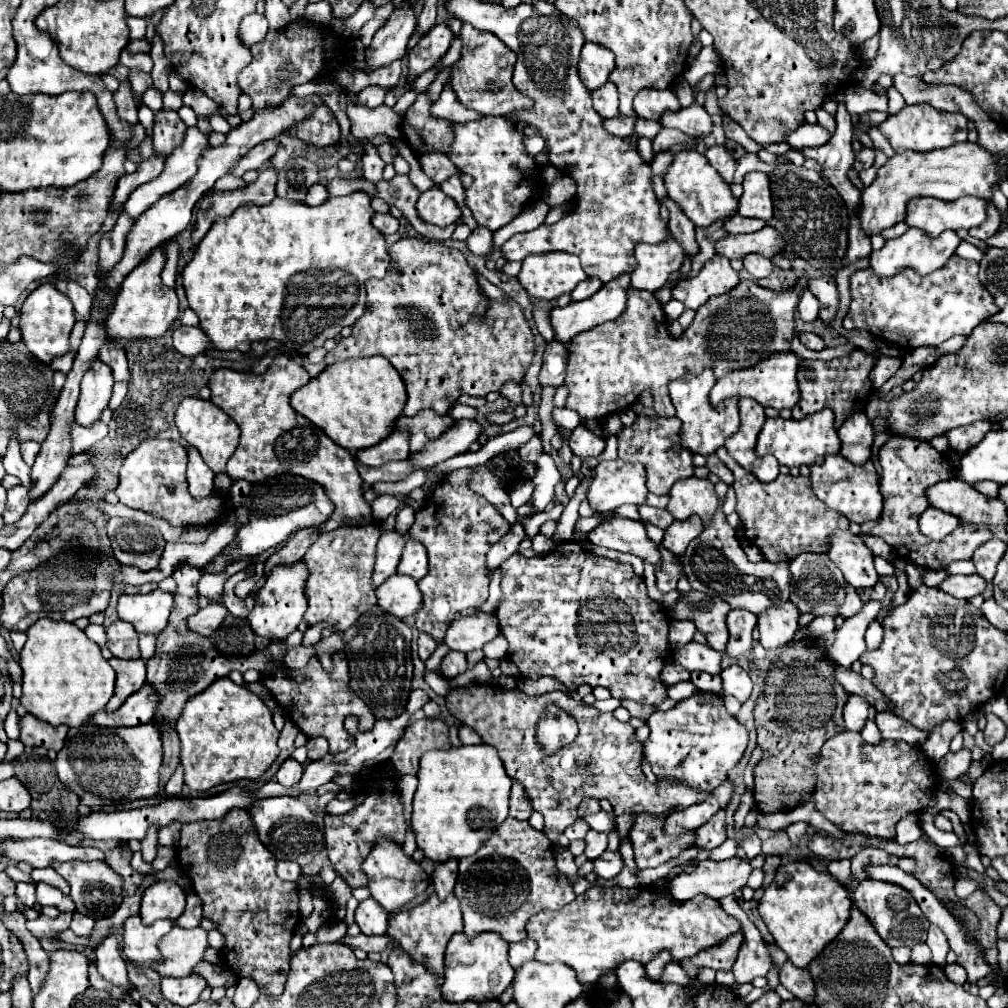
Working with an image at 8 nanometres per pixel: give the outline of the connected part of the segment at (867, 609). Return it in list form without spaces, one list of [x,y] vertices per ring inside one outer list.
[[[870,600],[862,606],[862,610],[844,620],[844,624],[836,632],[836,640],[828,650],[828,656],[844,668],[852,668],[852,664],[866,652],[864,632],[868,624],[878,616],[880,602]]]

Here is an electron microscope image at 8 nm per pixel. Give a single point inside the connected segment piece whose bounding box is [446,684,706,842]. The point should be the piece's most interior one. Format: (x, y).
(605, 761)

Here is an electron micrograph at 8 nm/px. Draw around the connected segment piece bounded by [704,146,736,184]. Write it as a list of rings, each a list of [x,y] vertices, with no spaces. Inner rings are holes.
[[[712,146],[704,152],[704,156],[718,170],[718,174],[724,178],[724,182],[732,184],[732,176],[736,170],[736,160],[732,158],[732,154],[724,146]]]

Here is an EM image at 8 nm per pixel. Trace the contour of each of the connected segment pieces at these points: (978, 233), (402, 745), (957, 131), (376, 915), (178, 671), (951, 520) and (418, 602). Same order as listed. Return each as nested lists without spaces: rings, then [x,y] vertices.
[[[988,202],[988,204],[986,204],[986,214],[988,214],[988,216],[986,216],[986,220],[984,220],[980,226],[970,228],[970,236],[980,238],[980,240],[988,240],[990,236],[994,236],[994,232],[998,232],[1000,222],[1002,222],[1000,210],[998,210],[992,202]]]
[[[424,718],[406,728],[394,754],[390,756],[390,762],[398,774],[416,774],[424,752],[446,748],[452,748],[446,722]]]
[[[916,104],[906,106],[898,114],[886,118],[886,122],[878,124],[878,130],[886,136],[894,152],[930,152],[936,148],[948,148],[958,142],[966,142],[968,138],[968,118],[958,112],[942,112],[932,108],[930,104]]]
[[[368,898],[364,902],[360,902],[358,910],[356,910],[356,924],[360,926],[360,930],[368,936],[372,934],[386,934],[388,928],[388,912],[378,906],[378,902],[374,898]]]
[[[184,566],[182,570],[176,570],[174,572],[174,582],[176,582],[176,592],[174,592],[174,608],[170,612],[170,620],[168,620],[168,626],[166,630],[162,630],[162,634],[156,636],[156,652],[154,656],[146,662],[148,666],[148,678],[146,678],[146,684],[152,686],[154,694],[158,696],[158,706],[156,706],[156,712],[154,712],[154,724],[160,726],[162,722],[168,722],[168,724],[174,724],[182,710],[184,710],[184,704],[204,692],[214,680],[222,678],[222,676],[228,676],[232,670],[238,668],[240,664],[240,672],[244,674],[248,668],[254,668],[254,670],[264,670],[264,666],[268,662],[272,664],[284,664],[282,662],[282,648],[284,646],[298,646],[302,644],[302,632],[296,630],[288,636],[288,640],[284,644],[272,644],[266,652],[252,652],[248,656],[236,656],[236,658],[228,658],[224,656],[208,636],[202,636],[202,634],[196,634],[188,628],[186,620],[196,614],[200,610],[198,606],[198,580],[200,580],[200,570],[198,568],[190,568],[190,566]]]
[[[928,508],[920,516],[920,532],[932,540],[942,540],[944,536],[948,536],[958,526],[960,526],[958,516],[944,512],[944,510],[938,510],[938,508]]]
[[[394,574],[382,586],[378,586],[376,598],[378,606],[396,618],[412,616],[422,606],[422,594],[416,580],[402,574]]]

